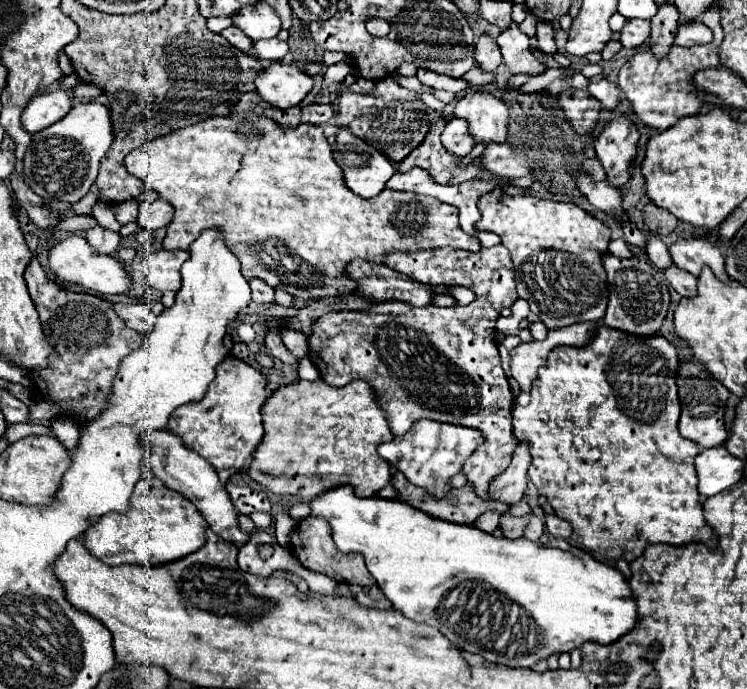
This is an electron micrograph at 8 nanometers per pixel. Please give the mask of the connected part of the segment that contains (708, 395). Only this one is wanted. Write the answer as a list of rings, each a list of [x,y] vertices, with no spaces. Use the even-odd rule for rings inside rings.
[[[681,360],[681,366],[677,368],[677,388],[679,388],[679,402],[681,402],[681,420],[679,420],[679,432],[683,438],[693,440],[699,448],[713,448],[721,446],[727,440],[725,430],[725,404],[729,400],[729,390],[711,378],[709,370],[705,370],[701,364],[695,364],[691,360]]]

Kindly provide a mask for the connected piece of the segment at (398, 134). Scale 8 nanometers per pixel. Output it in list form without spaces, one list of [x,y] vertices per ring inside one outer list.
[[[393,82],[393,92],[385,92],[385,96],[379,96],[379,94],[355,94],[355,92],[341,92],[339,96],[339,112],[335,114],[335,124],[341,128],[341,126],[347,126],[351,128],[351,132],[365,140],[367,144],[371,144],[375,150],[379,150],[381,154],[385,154],[391,162],[399,164],[403,162],[411,150],[415,150],[423,140],[425,140],[425,134],[429,132],[429,108],[417,98],[417,92],[413,90],[407,90],[407,88],[401,88],[397,82]]]

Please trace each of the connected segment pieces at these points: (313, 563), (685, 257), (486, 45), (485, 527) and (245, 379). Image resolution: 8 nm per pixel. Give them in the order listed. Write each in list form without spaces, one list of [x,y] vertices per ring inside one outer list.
[[[309,516],[305,520],[301,520],[295,528],[295,532],[291,534],[291,554],[309,570],[325,574],[329,578],[333,578],[335,582],[345,582],[345,584],[357,584],[357,586],[375,586],[375,578],[369,574],[363,556],[361,554],[343,554],[337,550],[333,538],[331,538],[331,530],[329,530],[329,522],[325,522],[325,518],[317,518],[317,516]]]
[[[691,238],[691,240],[679,240],[669,248],[673,256],[673,264],[691,272],[693,276],[701,274],[703,266],[709,266],[713,274],[723,280],[731,282],[727,270],[725,270],[725,258],[719,252],[719,248],[703,238]]]
[[[481,34],[477,38],[475,64],[483,72],[495,72],[495,68],[501,64],[501,50],[499,50],[497,42],[491,36],[487,36],[487,34]]]
[[[485,512],[485,514],[481,514],[473,526],[483,530],[483,532],[493,532],[499,526],[499,512]]]
[[[229,356],[217,366],[217,376],[209,384],[205,398],[177,408],[169,420],[169,430],[177,434],[187,448],[207,458],[223,484],[245,466],[263,438],[261,406],[267,398],[265,386],[267,378],[259,368]]]

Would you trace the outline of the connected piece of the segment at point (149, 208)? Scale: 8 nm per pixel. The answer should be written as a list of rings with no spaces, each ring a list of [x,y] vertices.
[[[155,198],[151,202],[141,202],[139,204],[139,216],[137,222],[145,230],[159,230],[169,226],[173,220],[173,206],[161,198]]]

